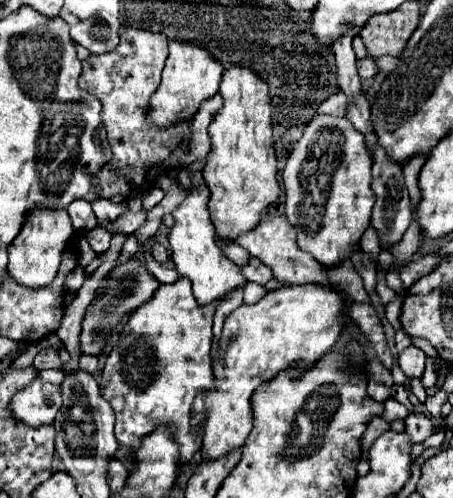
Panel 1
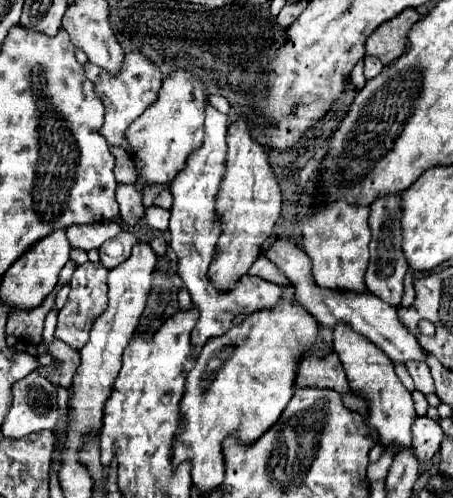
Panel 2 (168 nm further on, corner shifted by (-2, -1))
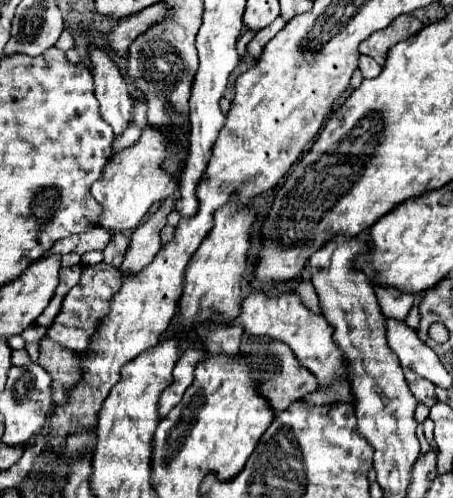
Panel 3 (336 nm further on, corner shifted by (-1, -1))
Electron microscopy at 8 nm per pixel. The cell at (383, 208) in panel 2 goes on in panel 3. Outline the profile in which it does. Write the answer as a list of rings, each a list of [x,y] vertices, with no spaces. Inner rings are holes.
[[[374,288],[376,290],[376,296],[378,296],[378,302],[380,302],[380,308],[384,312],[386,318],[398,318],[398,320],[406,320],[412,304],[414,304],[414,298],[410,294],[402,294],[398,290],[388,290],[388,288]]]

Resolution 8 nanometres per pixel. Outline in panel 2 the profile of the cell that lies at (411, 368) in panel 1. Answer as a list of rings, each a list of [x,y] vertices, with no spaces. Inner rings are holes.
[[[407,362],[407,370],[409,370],[409,374],[411,374],[411,378],[413,378],[419,392],[423,392],[423,394],[435,392],[433,378],[431,378],[429,366],[425,362]]]

